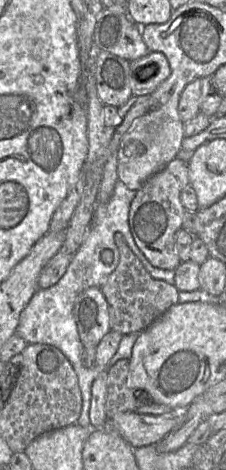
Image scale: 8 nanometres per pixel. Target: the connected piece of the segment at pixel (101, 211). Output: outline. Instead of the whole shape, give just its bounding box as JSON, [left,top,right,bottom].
[16,179,175,428]

